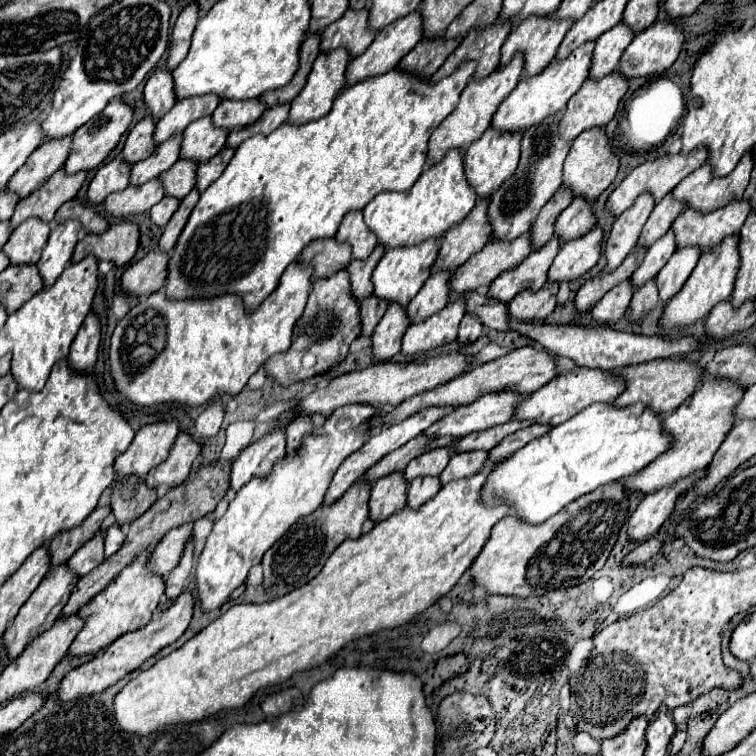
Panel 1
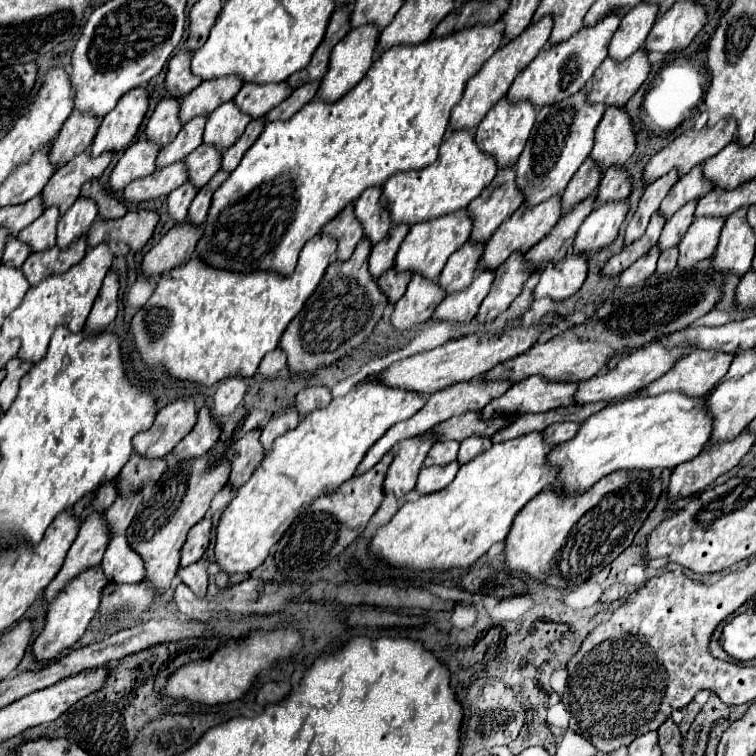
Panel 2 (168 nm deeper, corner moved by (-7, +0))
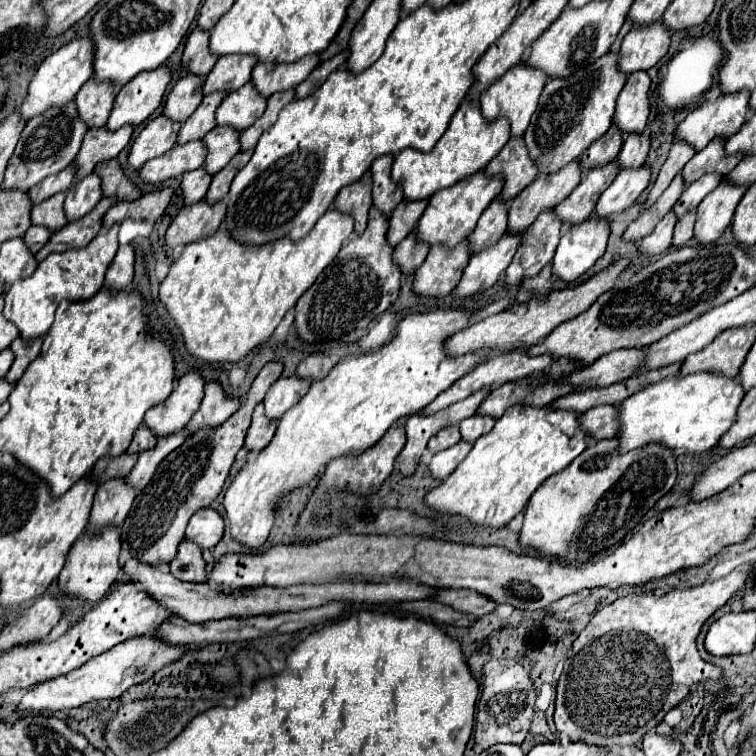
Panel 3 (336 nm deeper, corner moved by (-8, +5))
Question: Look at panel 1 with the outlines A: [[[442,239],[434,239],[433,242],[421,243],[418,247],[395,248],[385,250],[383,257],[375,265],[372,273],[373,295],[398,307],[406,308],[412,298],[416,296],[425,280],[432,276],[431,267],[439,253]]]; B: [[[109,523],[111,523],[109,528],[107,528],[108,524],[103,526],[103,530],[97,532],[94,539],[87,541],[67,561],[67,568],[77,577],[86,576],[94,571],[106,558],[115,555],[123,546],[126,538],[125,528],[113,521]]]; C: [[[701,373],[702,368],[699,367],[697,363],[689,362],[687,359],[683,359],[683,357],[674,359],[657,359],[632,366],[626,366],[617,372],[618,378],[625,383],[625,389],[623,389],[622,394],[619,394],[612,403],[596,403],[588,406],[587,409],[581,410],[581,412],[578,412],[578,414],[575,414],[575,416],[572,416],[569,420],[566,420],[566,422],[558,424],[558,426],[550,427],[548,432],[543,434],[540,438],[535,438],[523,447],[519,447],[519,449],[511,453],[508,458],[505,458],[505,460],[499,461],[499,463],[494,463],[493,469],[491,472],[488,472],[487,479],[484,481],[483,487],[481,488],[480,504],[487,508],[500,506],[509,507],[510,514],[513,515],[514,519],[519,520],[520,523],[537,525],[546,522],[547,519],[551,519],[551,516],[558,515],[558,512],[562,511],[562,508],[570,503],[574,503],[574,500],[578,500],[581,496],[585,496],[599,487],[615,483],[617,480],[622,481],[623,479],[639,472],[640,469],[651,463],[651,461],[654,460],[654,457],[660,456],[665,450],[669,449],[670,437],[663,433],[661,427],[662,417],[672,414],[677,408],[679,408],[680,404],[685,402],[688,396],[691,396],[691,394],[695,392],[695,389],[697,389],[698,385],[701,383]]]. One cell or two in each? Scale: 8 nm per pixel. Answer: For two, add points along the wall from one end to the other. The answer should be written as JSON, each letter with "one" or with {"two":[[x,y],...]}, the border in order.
{"A":"one","B":{"two":[[103,530],[103,552],[105,558]]},"C":{"two":[[611,405],[625,407],[640,402],[661,417]]}}

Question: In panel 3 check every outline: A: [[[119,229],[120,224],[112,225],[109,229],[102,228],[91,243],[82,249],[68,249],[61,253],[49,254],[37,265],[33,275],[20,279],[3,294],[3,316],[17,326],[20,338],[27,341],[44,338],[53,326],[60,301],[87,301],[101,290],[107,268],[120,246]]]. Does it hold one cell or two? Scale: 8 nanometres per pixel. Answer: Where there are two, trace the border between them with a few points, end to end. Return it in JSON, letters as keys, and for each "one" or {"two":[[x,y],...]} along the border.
{"A":"one"}

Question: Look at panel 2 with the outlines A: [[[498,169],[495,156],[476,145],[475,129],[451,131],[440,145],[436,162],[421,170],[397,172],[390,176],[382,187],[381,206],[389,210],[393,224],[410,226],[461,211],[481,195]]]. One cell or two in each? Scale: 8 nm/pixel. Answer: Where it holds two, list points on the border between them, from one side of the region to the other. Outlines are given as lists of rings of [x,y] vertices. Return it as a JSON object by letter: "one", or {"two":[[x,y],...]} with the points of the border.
{"A":"one"}

